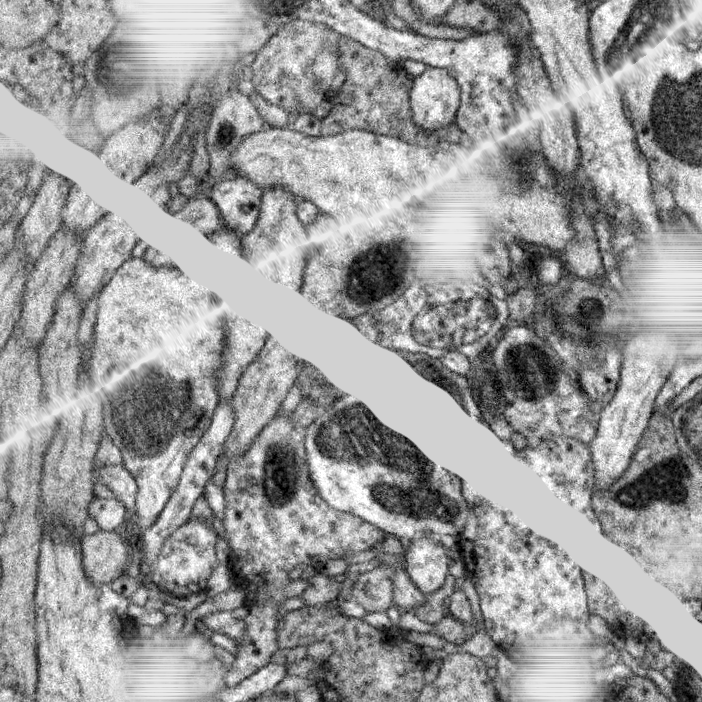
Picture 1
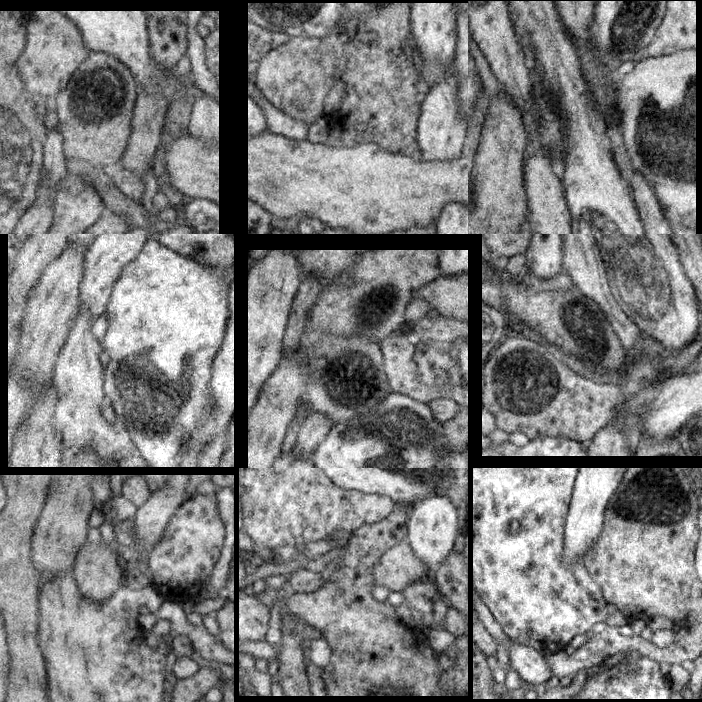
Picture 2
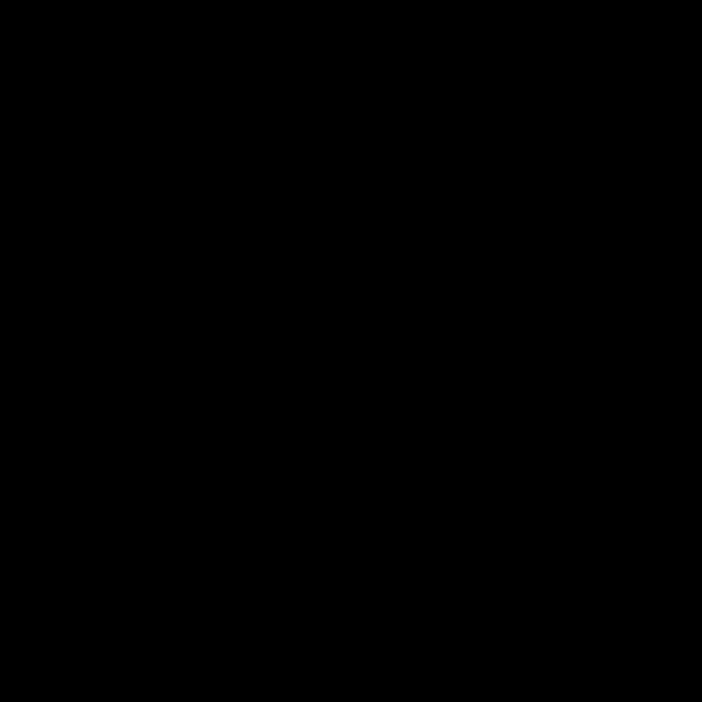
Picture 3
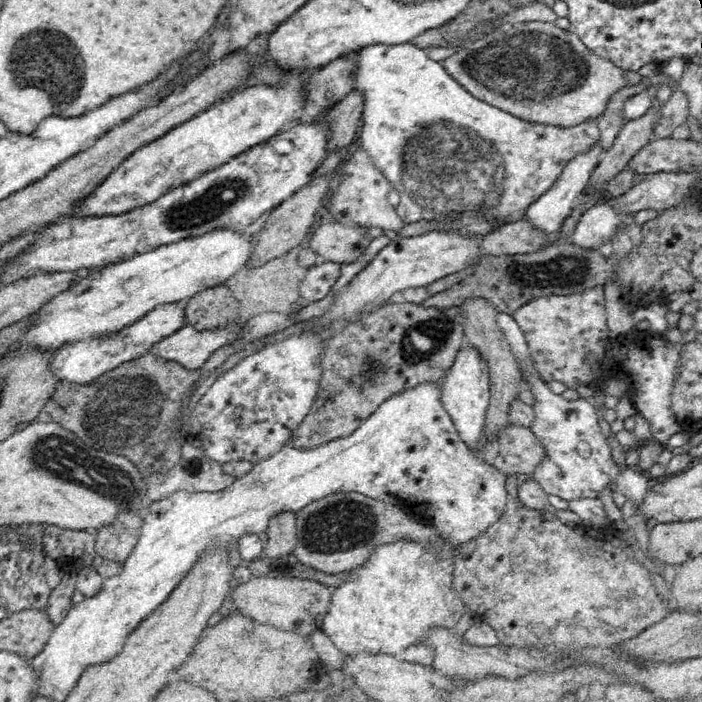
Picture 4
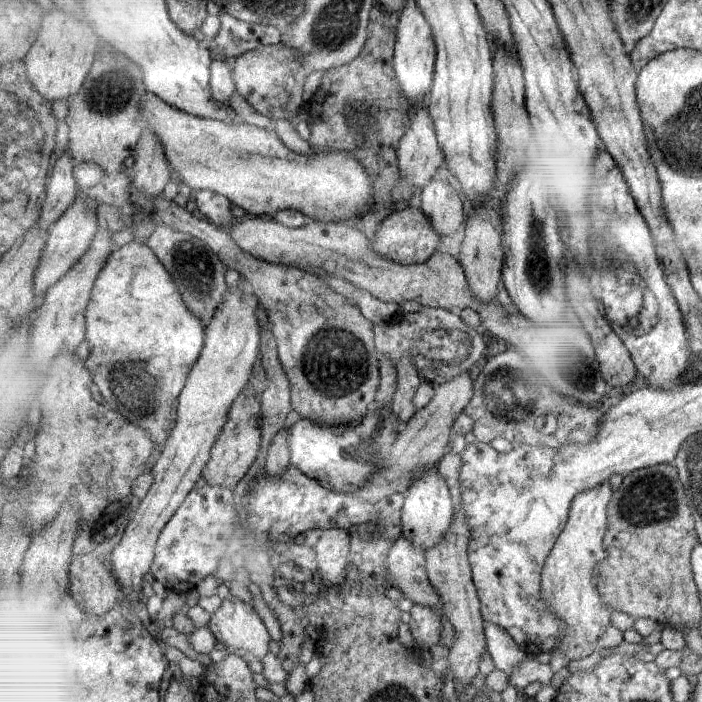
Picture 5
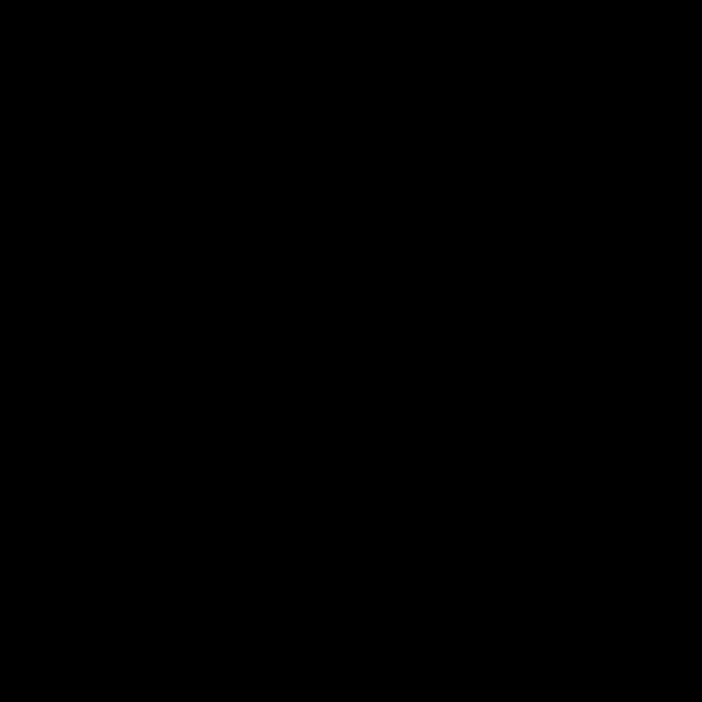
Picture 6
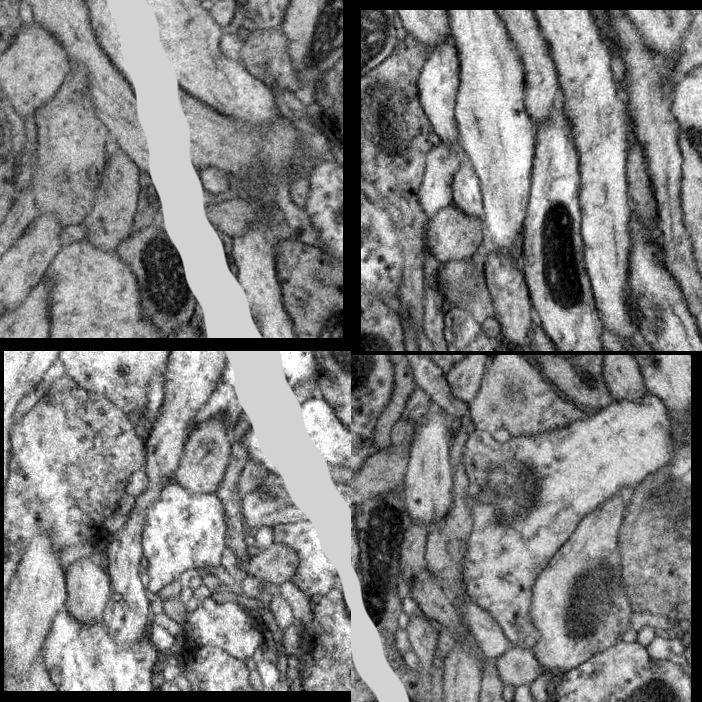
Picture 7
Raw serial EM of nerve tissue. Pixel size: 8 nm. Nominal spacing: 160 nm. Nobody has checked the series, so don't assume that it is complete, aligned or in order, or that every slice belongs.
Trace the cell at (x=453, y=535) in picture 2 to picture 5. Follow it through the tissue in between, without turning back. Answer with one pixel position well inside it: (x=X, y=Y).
(x=429, y=513)

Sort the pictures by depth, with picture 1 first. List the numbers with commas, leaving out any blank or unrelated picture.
1, 2, 5, 7, 4

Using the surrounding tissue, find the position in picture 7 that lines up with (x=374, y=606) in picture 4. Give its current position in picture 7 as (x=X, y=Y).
(x=75, y=298)

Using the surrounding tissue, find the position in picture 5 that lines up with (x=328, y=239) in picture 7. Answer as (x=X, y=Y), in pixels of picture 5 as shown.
(x=312, y=261)

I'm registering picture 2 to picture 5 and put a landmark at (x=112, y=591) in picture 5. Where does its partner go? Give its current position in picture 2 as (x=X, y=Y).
(x=112, y=598)

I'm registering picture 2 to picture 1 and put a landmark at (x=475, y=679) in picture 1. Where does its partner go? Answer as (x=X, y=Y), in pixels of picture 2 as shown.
(x=481, y=670)

